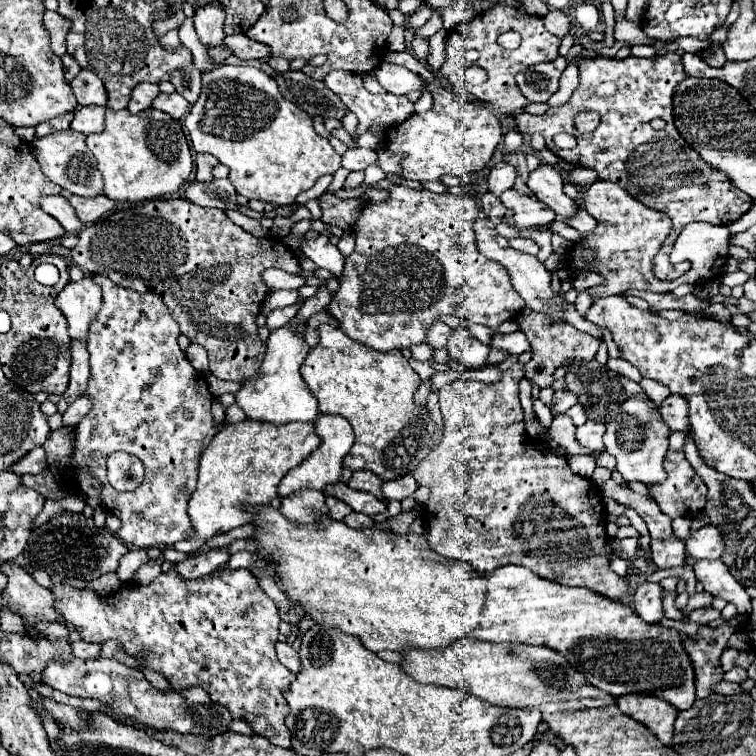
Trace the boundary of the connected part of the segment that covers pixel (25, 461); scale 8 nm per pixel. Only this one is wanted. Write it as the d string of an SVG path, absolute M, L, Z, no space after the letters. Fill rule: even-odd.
M42 447L26 453L26 457L22 457L22 461L16 461L14 465L10 465L10 471L24 475L24 473L40 473L42 469L46 469L46 453Z

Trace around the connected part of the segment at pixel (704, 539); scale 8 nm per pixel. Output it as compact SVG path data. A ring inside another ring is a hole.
M704 525L702 529L698 529L692 537L688 537L686 541L686 551L694 557L694 559L720 559L722 557L722 549L724 549L724 537L718 531L718 527L714 525Z

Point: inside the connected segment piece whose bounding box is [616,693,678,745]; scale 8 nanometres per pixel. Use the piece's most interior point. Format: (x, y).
(657, 715)

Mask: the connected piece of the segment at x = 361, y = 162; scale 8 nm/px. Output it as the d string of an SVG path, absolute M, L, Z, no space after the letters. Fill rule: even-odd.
M362 147L348 149L342 157L342 167L346 167L348 171L364 171L372 163L378 163L376 151L372 149L362 149Z

